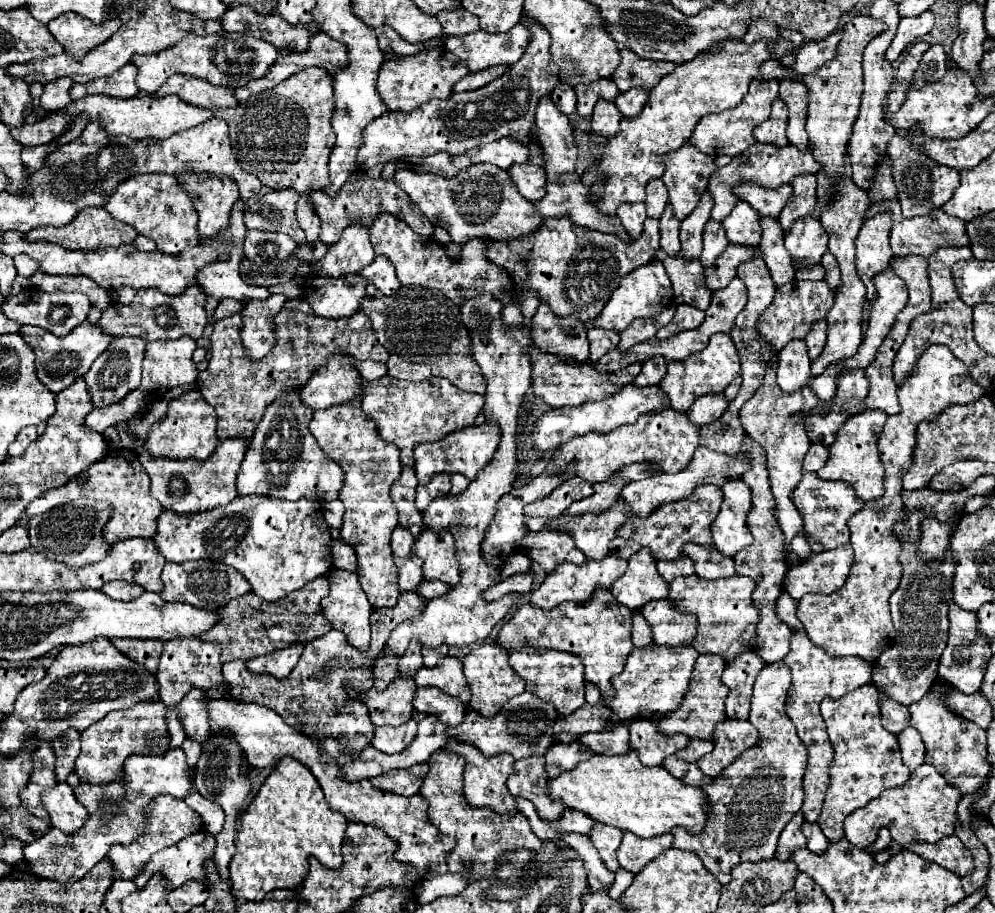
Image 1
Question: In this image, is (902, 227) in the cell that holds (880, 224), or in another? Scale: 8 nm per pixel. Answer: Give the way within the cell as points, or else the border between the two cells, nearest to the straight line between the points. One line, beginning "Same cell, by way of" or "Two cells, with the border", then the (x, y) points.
Two cells, with the border (866, 218), (874, 217), (875, 215), (878, 215), (882, 212), (890, 211), (892, 213), (893, 226), (890, 230), (890, 246), (893, 250), (894, 256)

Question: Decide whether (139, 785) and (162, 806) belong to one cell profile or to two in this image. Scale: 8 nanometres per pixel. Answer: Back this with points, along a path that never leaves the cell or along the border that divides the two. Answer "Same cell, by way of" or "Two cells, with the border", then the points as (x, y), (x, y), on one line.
Two cells, with the border (124, 845), (131, 845), (148, 827), (148, 813), (146, 810), (155, 800), (155, 797), (172, 795), (173, 797), (185, 800)

